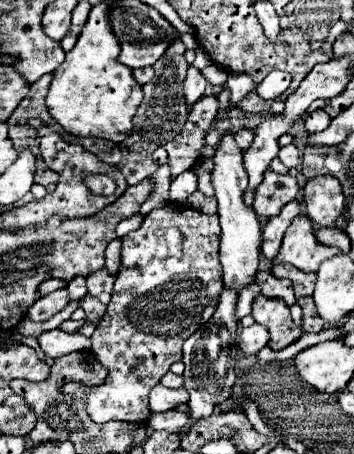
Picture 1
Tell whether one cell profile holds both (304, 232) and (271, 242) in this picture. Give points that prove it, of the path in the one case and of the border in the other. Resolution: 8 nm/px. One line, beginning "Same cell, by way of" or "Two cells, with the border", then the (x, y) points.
Two cells, with the border (272, 261), (280, 252), (280, 247), (288, 227), (290, 227), (292, 221), (298, 215), (303, 214)

